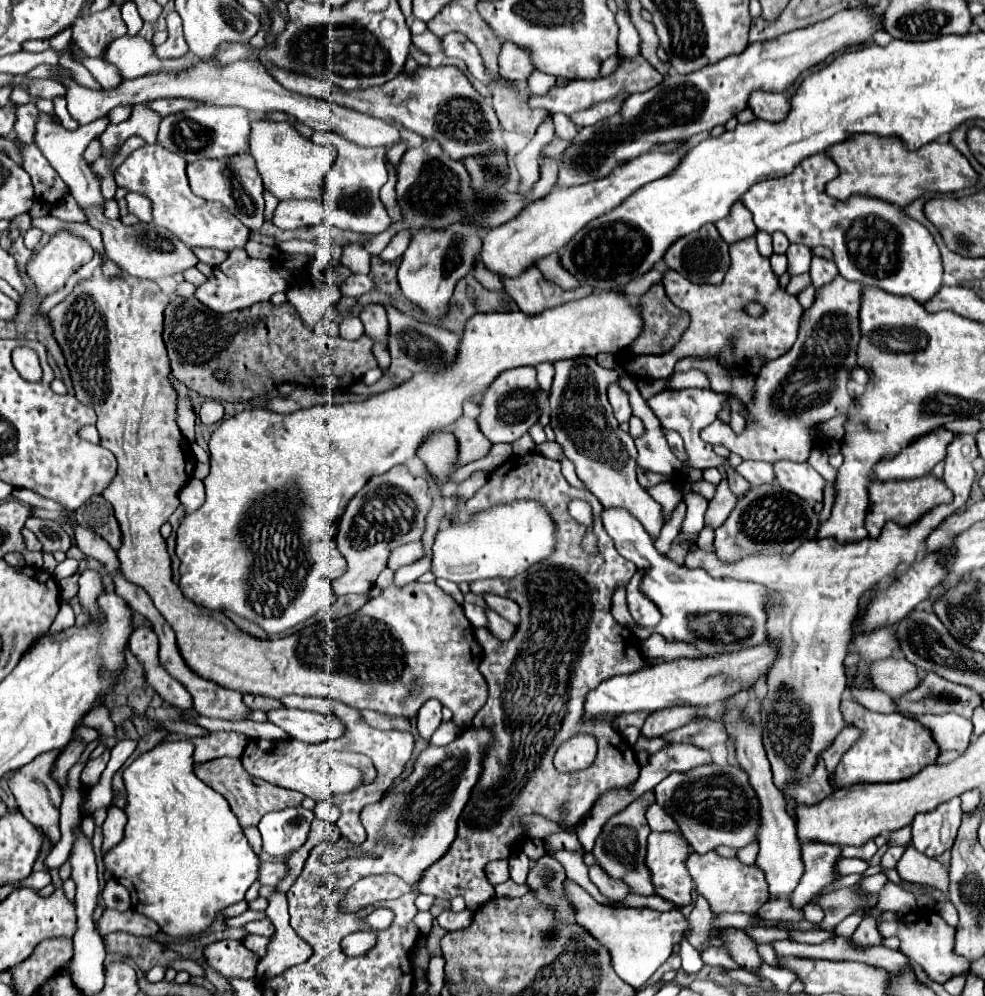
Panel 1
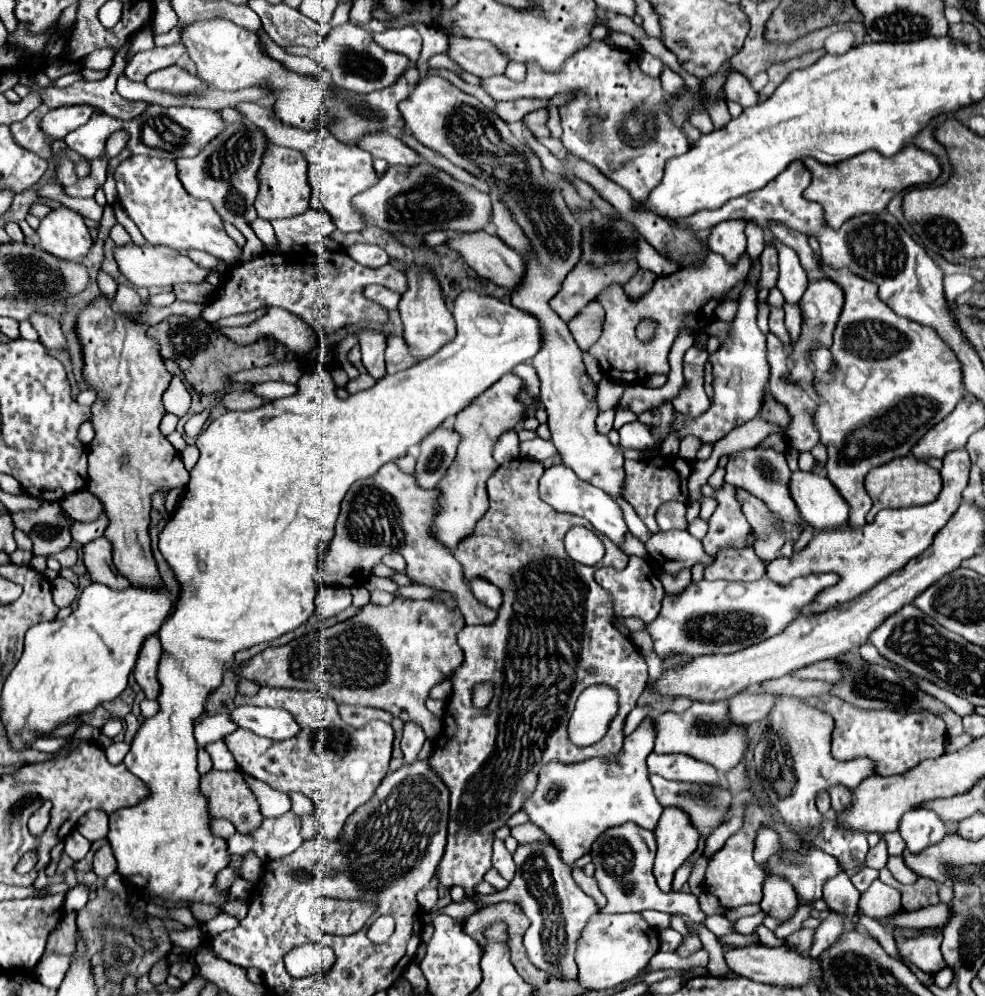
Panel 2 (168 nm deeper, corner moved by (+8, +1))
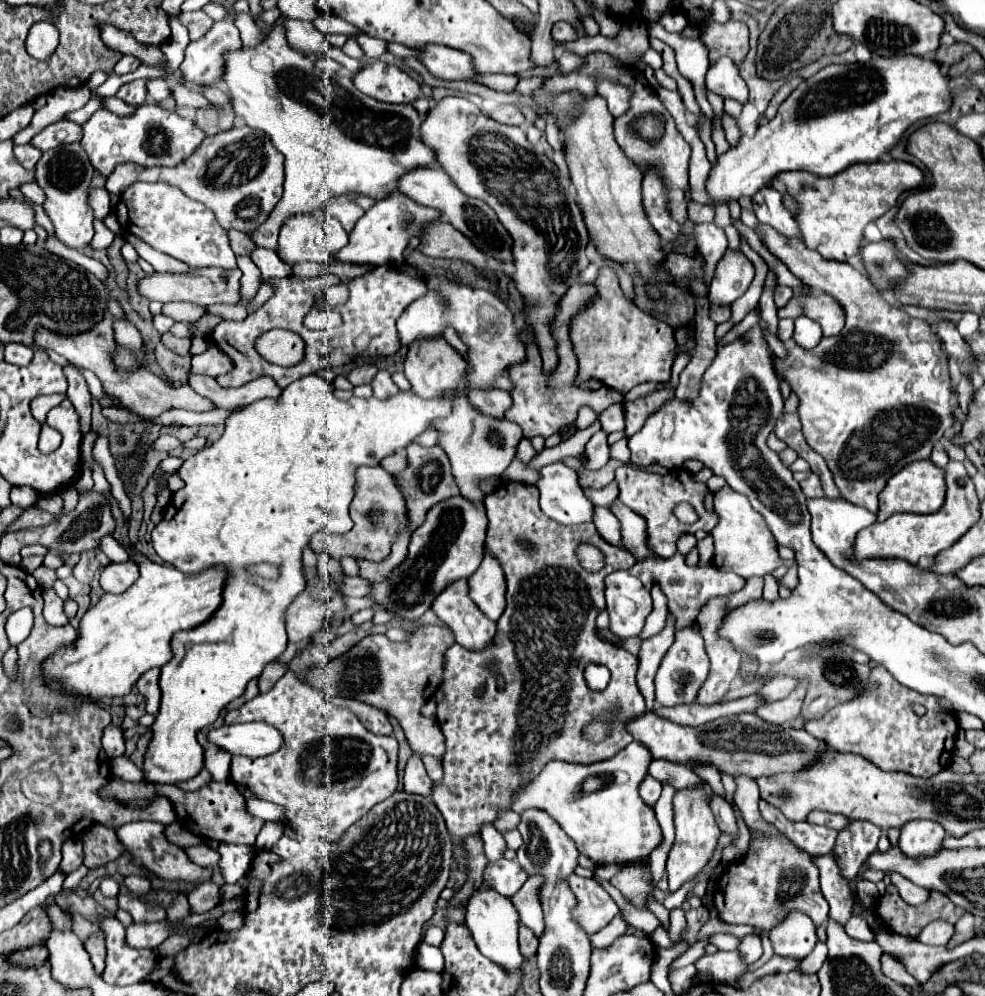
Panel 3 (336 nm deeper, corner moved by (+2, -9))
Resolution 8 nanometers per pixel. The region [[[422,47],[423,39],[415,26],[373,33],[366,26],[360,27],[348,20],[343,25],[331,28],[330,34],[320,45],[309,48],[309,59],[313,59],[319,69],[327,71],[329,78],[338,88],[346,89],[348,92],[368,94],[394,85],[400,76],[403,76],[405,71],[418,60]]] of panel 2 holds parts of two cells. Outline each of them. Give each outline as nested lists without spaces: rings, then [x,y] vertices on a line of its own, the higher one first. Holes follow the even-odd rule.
[[[349,20],[343,25],[331,28],[325,41],[309,48],[309,53],[309,59],[313,59],[319,69],[327,71],[329,78],[338,88],[360,94],[373,93],[394,85],[412,65],[408,57],[376,44],[366,26],[360,27]]]
[[[415,26],[402,27],[402,29],[388,29],[380,33],[371,32],[372,39],[380,44],[383,49],[401,53],[415,64],[423,47],[423,39]]]

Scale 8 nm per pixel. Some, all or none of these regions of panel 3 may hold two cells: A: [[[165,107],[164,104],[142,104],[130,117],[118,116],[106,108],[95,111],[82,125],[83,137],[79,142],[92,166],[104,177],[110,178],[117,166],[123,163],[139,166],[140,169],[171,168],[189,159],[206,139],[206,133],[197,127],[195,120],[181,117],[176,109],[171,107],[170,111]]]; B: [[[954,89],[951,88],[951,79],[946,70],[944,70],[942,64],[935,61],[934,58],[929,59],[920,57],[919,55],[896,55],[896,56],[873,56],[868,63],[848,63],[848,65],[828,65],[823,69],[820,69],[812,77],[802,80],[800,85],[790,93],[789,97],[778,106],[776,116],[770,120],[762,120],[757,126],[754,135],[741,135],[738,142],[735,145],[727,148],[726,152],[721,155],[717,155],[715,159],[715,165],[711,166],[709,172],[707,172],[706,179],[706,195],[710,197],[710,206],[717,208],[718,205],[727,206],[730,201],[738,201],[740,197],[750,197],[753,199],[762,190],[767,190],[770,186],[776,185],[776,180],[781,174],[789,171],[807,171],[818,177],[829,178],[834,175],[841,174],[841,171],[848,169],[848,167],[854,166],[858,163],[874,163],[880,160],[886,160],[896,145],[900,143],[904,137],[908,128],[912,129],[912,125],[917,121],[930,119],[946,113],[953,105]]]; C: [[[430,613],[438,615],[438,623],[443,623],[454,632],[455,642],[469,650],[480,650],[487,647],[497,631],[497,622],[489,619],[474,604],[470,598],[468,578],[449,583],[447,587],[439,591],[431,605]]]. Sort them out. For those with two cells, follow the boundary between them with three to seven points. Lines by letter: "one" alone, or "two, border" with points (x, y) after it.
A: one
B: one
C: one

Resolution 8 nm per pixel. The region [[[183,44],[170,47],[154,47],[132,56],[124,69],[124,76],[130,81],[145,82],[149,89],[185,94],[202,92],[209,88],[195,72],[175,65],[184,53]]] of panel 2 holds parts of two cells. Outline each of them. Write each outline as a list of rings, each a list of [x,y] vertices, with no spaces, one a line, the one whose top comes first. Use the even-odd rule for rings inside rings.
[[[175,44],[170,47],[154,47],[149,51],[142,51],[132,56],[124,69],[124,76],[130,81],[145,82],[145,79],[158,69],[175,65],[176,61],[184,53],[183,44]]]
[[[170,65],[153,71],[145,79],[145,85],[149,89],[185,95],[202,92],[209,88],[209,85],[202,81],[195,72],[188,72],[179,65]]]

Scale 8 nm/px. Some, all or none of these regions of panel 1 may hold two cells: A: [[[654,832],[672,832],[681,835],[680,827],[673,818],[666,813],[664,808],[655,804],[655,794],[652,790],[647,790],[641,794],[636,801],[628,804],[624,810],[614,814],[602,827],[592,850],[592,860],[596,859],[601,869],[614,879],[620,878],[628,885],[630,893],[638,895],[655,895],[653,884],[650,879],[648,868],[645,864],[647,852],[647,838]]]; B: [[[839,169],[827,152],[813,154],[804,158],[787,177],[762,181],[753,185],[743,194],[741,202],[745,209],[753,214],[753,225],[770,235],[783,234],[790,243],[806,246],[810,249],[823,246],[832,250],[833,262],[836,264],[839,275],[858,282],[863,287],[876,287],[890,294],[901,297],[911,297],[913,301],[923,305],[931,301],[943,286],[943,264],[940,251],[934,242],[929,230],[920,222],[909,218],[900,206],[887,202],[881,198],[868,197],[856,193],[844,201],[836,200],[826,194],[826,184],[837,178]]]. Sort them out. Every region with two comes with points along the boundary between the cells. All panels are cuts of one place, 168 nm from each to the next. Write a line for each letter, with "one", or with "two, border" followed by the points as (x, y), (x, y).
A: two, border (654, 803), (645, 811), (647, 825), (651, 830)
B: one

